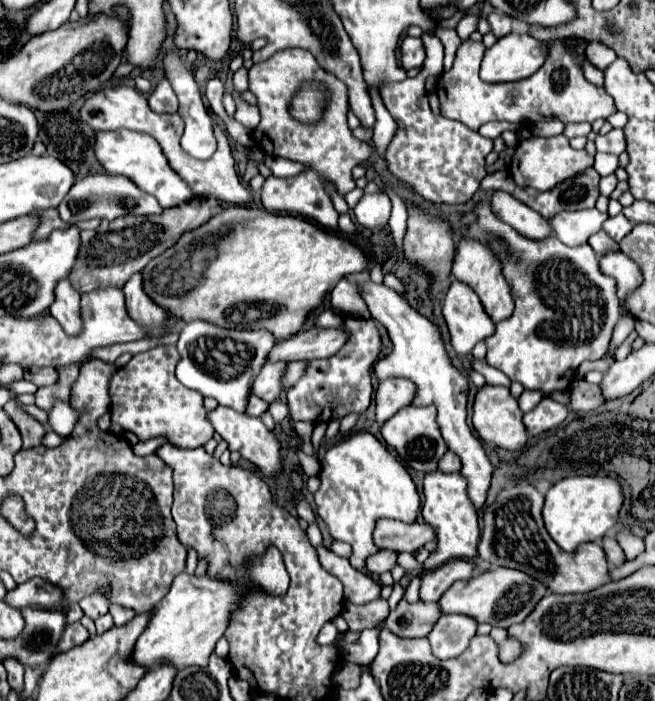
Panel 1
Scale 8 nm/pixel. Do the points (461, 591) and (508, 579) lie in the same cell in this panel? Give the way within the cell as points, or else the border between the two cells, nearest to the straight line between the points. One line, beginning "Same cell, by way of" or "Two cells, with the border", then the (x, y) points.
Same cell, by way of (494, 593)

